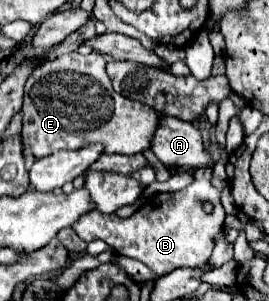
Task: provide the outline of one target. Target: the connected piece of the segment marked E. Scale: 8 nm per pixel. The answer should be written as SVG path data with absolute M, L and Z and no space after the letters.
M71 52L59 56L55 60L47 60L37 66L25 84L25 98L23 98L23 148L31 150L35 158L45 158L57 150L79 150L83 146L101 144L103 154L139 154L149 148L151 134L155 132L159 114L137 100L129 100L117 94L111 86L111 80L105 72L105 56L99 52L91 52L81 56L79 52Z

